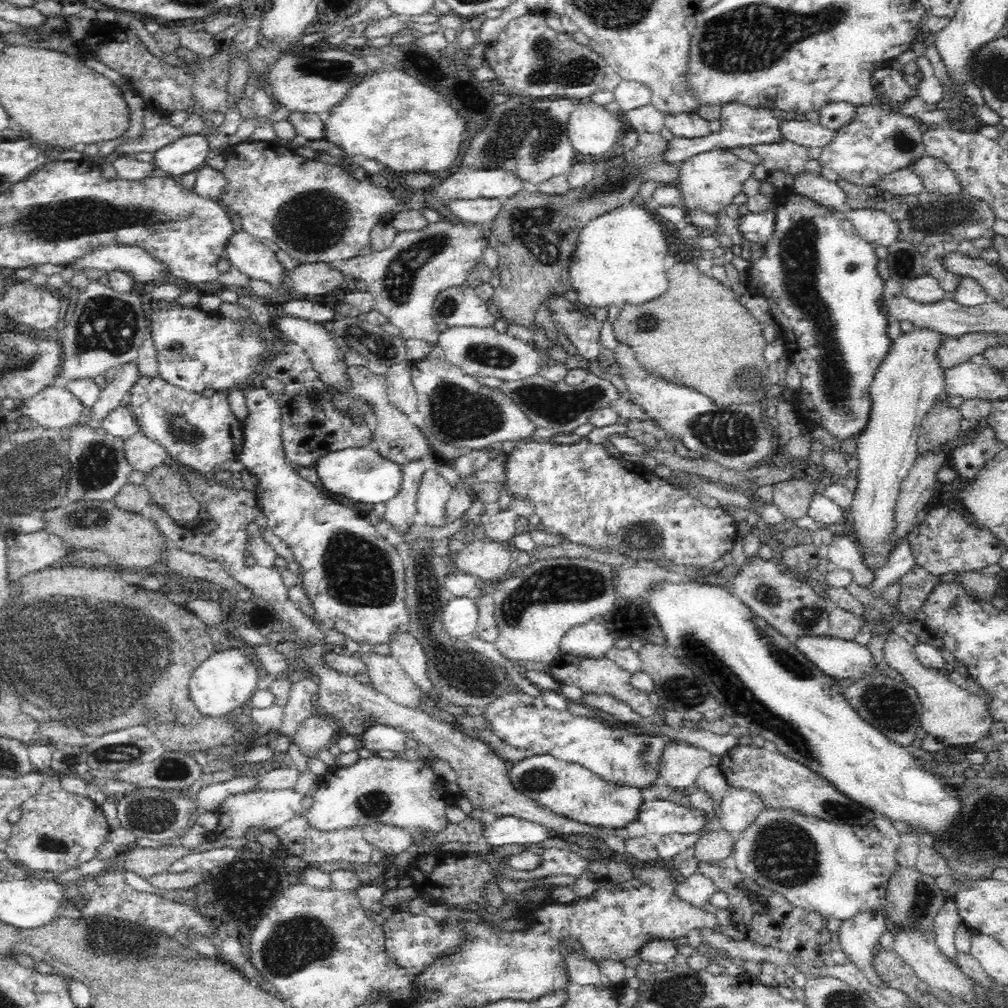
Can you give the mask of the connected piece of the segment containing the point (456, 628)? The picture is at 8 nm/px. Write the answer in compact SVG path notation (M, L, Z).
M452 597L442 611L442 622L450 638L464 638L476 636L480 625L479 605L472 598Z

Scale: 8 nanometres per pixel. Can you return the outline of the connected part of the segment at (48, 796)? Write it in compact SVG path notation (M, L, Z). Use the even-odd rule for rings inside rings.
M59 775L43 776L42 784L19 807L22 816L11 826L9 843L4 850L7 860L15 866L30 871L64 873L96 858L108 842L111 828L100 805L86 795L66 791Z

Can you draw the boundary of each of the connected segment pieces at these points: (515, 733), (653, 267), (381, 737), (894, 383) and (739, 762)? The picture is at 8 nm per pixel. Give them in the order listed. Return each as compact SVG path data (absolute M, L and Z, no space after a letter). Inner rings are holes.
M519 690L509 692L494 700L490 707L484 708L485 718L493 725L493 734L512 747L524 749L528 755L551 755L558 760L571 764L582 764L605 781L620 781L624 785L646 788L650 783L659 782L657 778L657 766L662 748L669 744L665 735L658 736L655 733L640 732L638 734L629 731L611 728L590 718L582 718L567 711L552 710L544 704L541 696L528 696Z
M616 208L603 216L594 218L581 232L577 248L572 256L571 280L575 287L574 302L582 309L609 308L624 303L642 304L662 296L668 289L667 271L664 260L668 252L668 240L662 232L660 219L648 214L644 208Z
M375 725L359 736L359 746L371 752L396 755L404 753L407 736L392 726Z
M914 325L910 332L904 332L894 340L888 357L884 359L874 382L870 386L872 410L870 410L869 423L866 424L866 428L862 430L862 435L857 439L858 469L854 475L858 479L858 486L854 493L850 514L853 518L855 538L858 540L862 554L864 554L864 561L874 572L882 568L892 554L886 538L895 525L893 508L897 494L900 492L904 478L908 476L909 470L914 466L917 459L917 438L922 419L934 401L940 396L945 396L945 368L942 367L939 356L944 340L945 335L941 330Z
M736 745L721 758L718 767L728 784L757 792L764 801L764 806L790 807L823 820L862 827L872 824L877 815L872 809L844 795L813 768L783 756L778 751L768 752L762 747Z

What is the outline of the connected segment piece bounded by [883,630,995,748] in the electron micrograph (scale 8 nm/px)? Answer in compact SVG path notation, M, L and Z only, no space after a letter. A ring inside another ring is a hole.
M896 630L886 632L886 641L883 646L888 666L895 668L910 688L916 690L923 707L921 727L928 735L940 739L946 748L974 745L978 740L982 741L992 736L990 726L995 720L984 698L970 694L968 690L954 684L947 678L945 671L922 666L914 654L914 647L904 638L902 632Z

